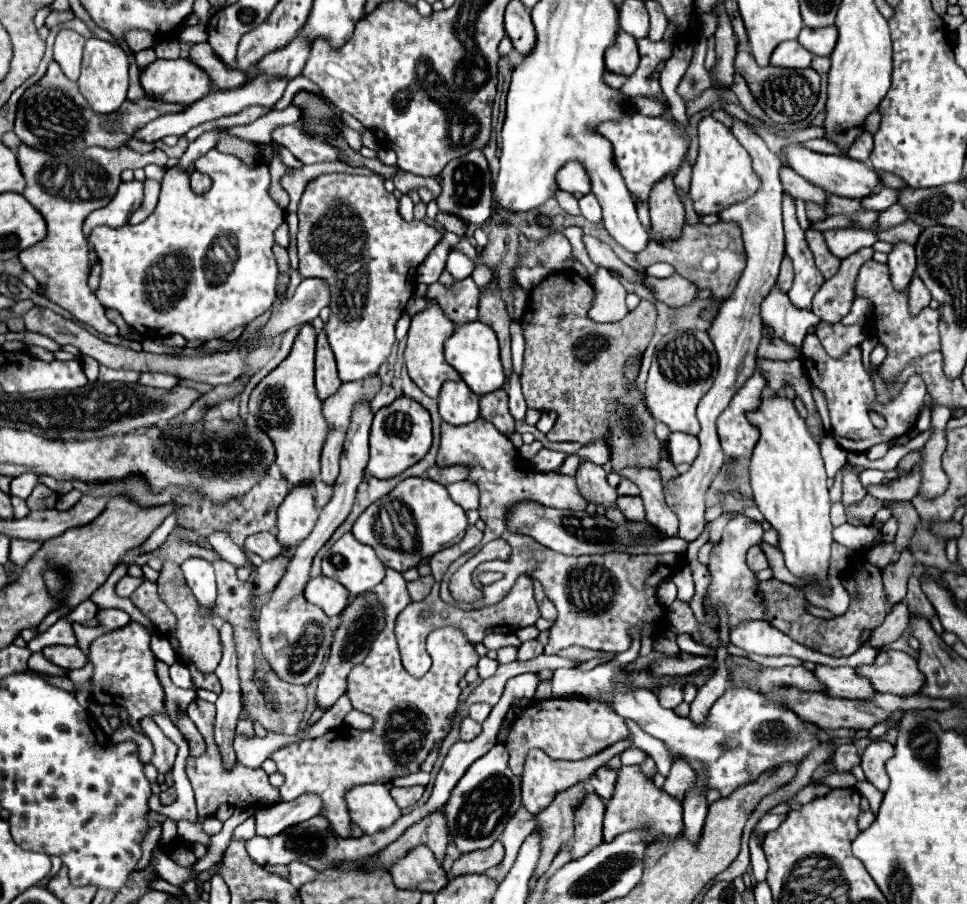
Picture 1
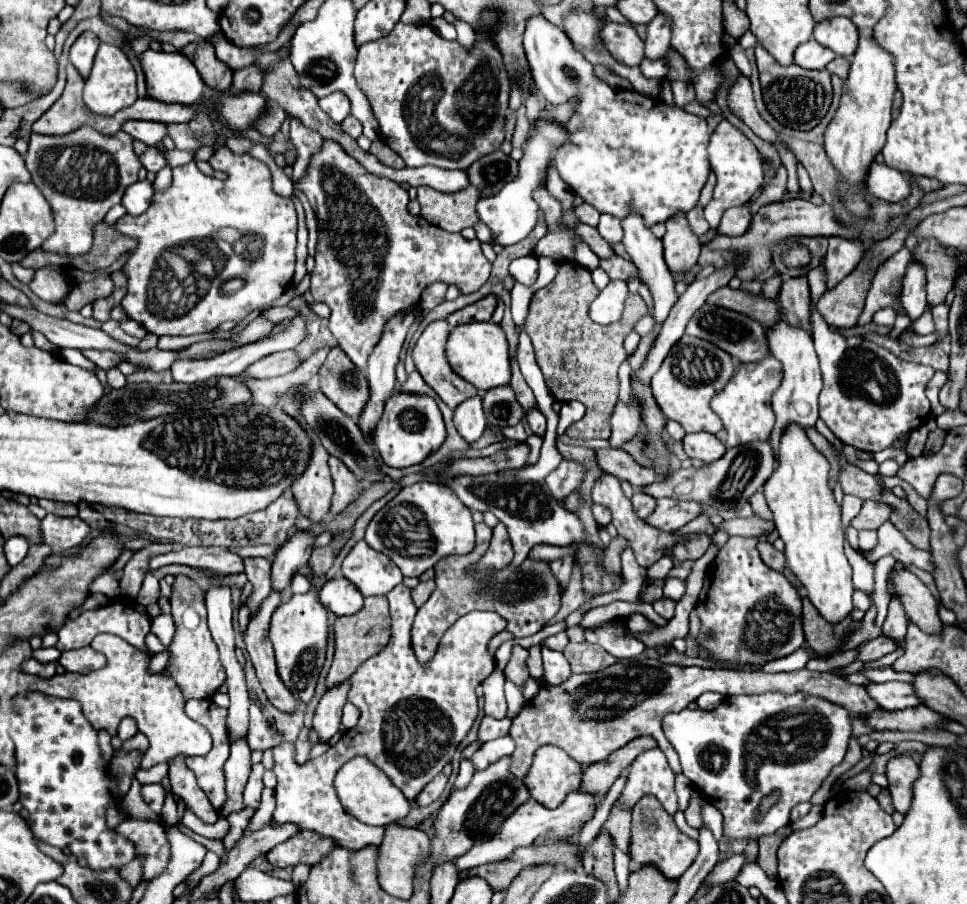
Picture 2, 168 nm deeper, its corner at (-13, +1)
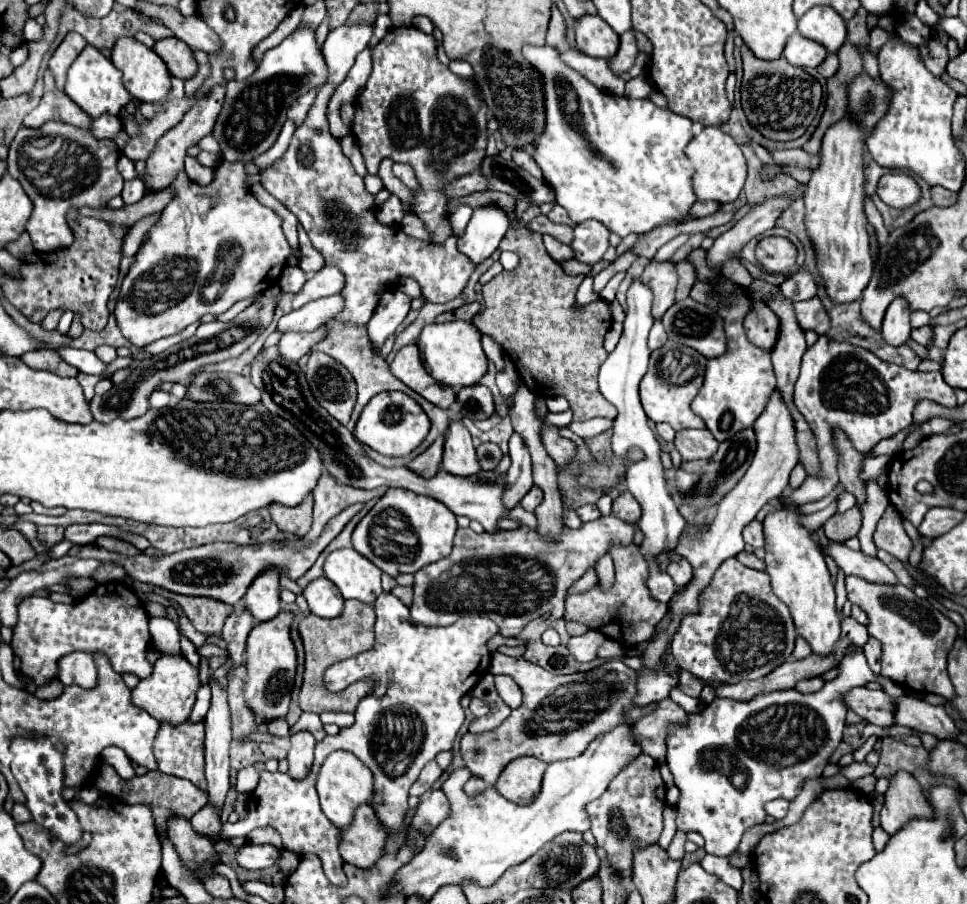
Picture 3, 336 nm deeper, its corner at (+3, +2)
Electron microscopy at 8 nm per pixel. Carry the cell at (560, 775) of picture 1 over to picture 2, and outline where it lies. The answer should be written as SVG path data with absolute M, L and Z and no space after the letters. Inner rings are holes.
M544 745L536 751L534 763L524 779L530 795L544 807L552 809L564 801L564 795L582 781L584 765L572 761L564 751Z

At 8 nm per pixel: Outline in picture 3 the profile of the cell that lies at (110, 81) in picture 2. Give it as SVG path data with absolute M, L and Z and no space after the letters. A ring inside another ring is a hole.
M86 46L74 60L74 64L68 70L64 90L92 118L98 118L100 114L120 114L120 110L126 104L134 102L122 84L122 74L118 72L118 68L94 46Z

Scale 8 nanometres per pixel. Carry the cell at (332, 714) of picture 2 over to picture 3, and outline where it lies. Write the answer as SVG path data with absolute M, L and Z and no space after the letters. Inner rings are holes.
M298 732L290 736L290 750L288 750L288 774L290 778L306 778L308 770L312 768L314 762L314 746L316 740L310 732Z

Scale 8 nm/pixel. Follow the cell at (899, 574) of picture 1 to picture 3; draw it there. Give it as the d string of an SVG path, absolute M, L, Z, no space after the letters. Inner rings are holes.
M870 638L868 644L864 646L864 656L866 656L868 666L872 668L872 672L874 672L876 676L880 676L880 654L882 654L880 642L876 642L876 638Z

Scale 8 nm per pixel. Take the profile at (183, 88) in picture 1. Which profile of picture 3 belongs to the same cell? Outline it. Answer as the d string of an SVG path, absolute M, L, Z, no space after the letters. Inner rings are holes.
M118 38L118 42L112 48L110 60L124 74L124 78L122 78L124 88L134 98L138 98L140 102L160 102L160 100L168 98L168 94L170 94L170 72L168 72L168 68L164 66L162 58L154 54L154 50L150 50L148 46L144 46L136 38Z

